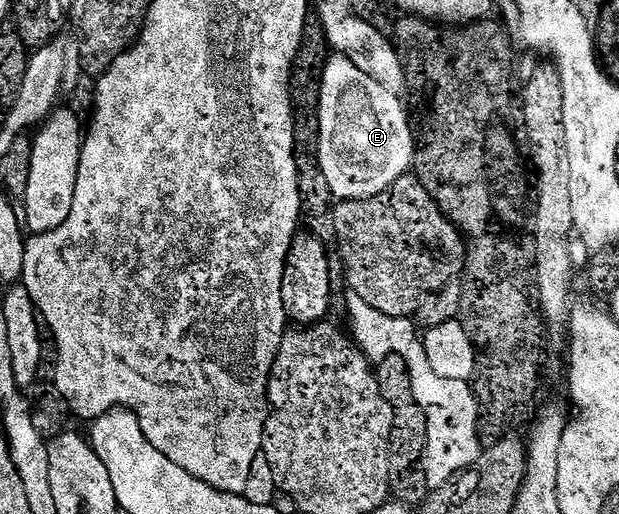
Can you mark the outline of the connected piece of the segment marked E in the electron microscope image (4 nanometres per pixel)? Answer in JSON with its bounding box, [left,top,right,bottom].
[317,53,416,200]

